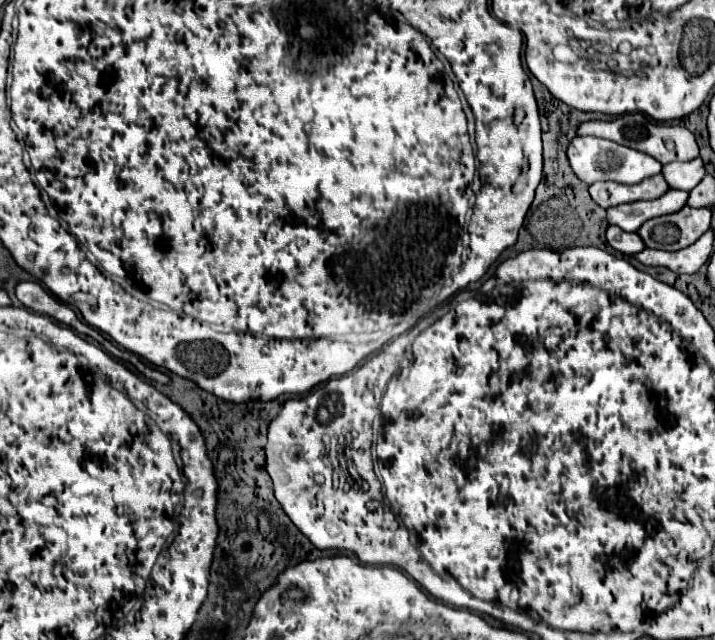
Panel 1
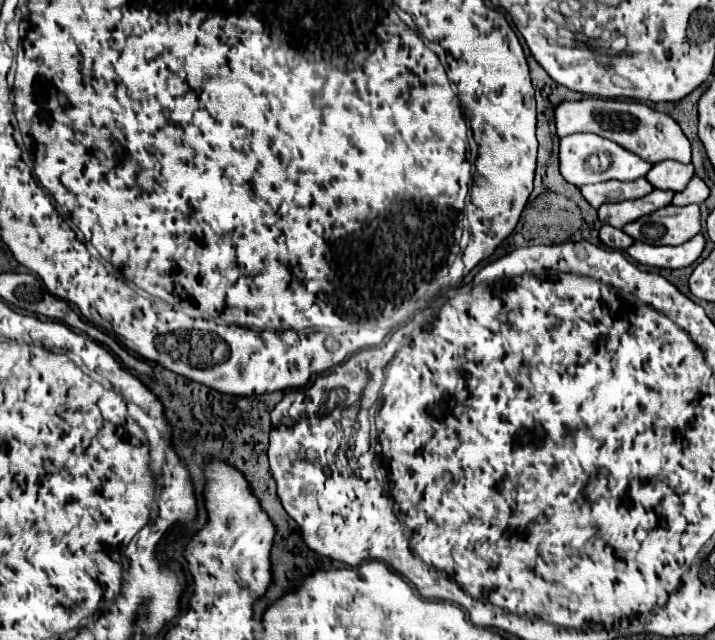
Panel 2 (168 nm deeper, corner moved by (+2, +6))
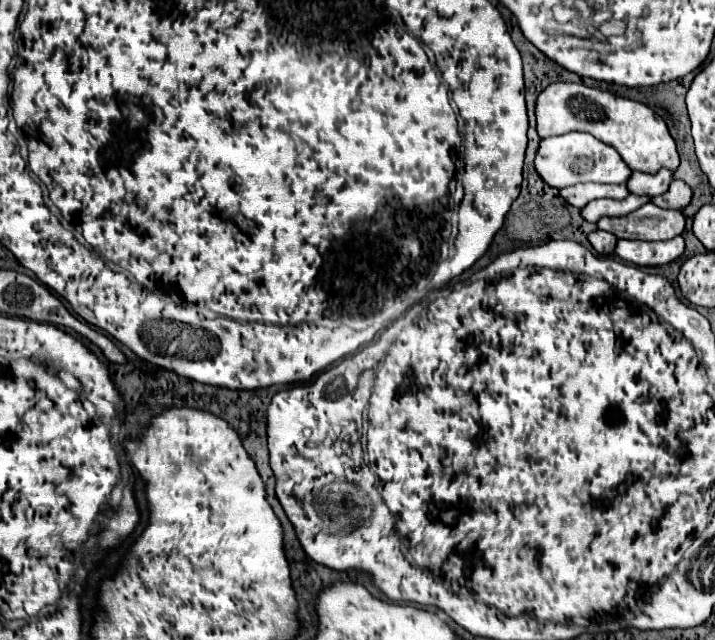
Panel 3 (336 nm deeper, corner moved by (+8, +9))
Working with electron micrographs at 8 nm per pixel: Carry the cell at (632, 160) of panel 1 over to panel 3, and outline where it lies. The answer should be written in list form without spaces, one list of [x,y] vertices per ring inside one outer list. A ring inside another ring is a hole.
[[[568,132],[562,136],[544,138],[540,142],[538,154],[536,154],[536,170],[542,176],[542,180],[554,188],[566,188],[580,182],[602,182],[602,184],[622,184],[630,178],[632,170],[628,164],[616,154],[614,148],[600,142],[598,138],[586,134],[586,132]]]

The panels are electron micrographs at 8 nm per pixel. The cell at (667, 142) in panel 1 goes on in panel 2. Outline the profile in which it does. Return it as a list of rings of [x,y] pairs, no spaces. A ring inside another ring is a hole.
[[[584,97],[580,101],[562,101],[554,111],[554,121],[558,137],[566,137],[572,133],[596,133],[636,153],[638,157],[642,157],[652,165],[666,159],[690,163],[690,141],[684,137],[680,125],[670,115],[658,113],[638,101],[598,99],[598,97]]]

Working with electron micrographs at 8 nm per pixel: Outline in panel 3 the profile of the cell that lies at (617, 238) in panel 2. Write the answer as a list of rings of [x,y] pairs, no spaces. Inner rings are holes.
[[[594,230],[588,234],[588,240],[592,244],[592,248],[600,254],[600,256],[610,256],[614,252],[614,246],[616,246],[616,236],[610,234],[610,232],[604,232],[604,230]]]

